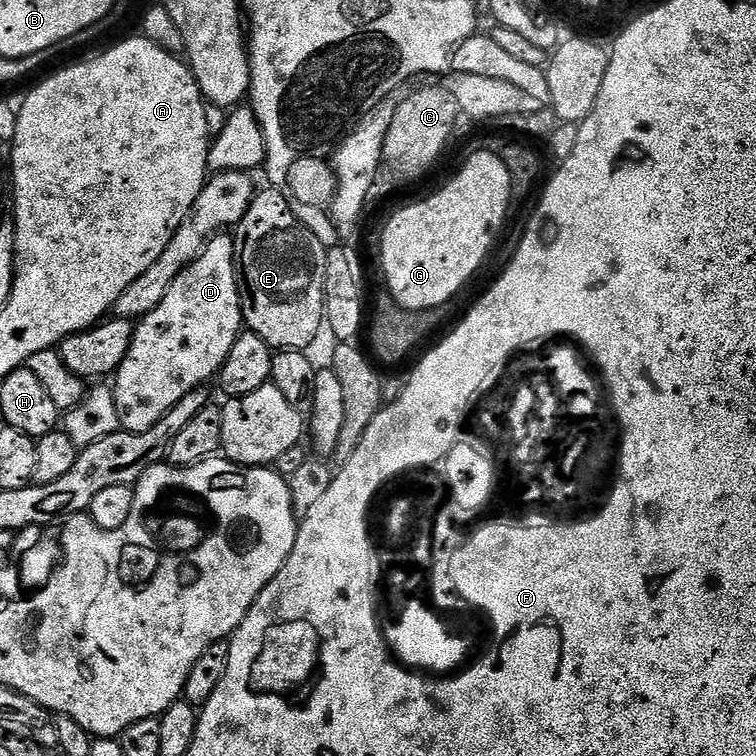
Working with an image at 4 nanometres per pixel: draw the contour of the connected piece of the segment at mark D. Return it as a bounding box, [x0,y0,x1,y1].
[114,234,244,432]

